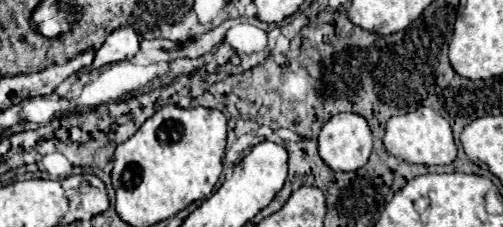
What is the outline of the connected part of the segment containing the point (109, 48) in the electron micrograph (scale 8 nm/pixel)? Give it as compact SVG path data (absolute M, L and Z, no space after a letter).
M132 27L116 29L114 33L108 35L104 45L96 51L92 69L100 69L102 65L116 63L116 61L132 59L136 55L136 51L138 51L138 41L140 41L140 37L134 33Z

